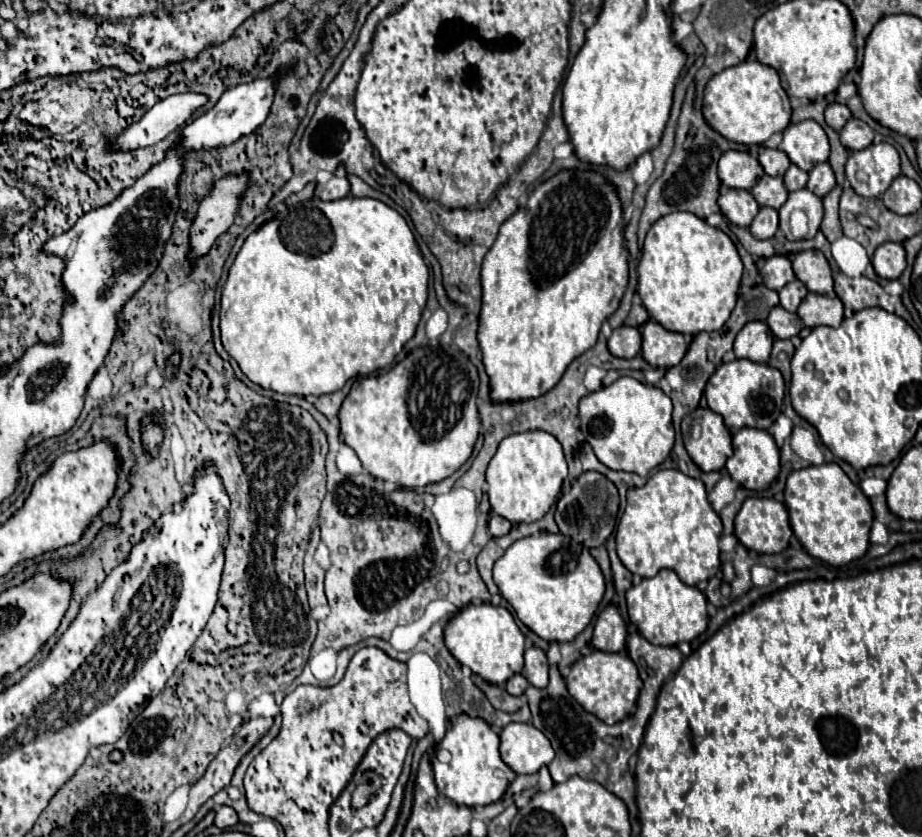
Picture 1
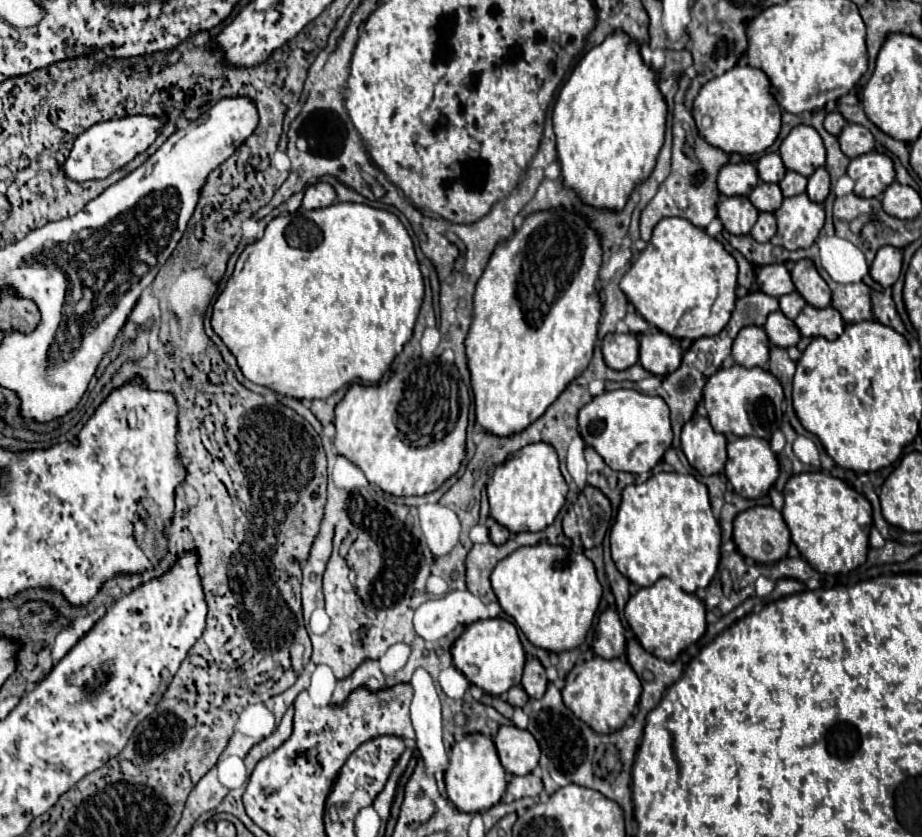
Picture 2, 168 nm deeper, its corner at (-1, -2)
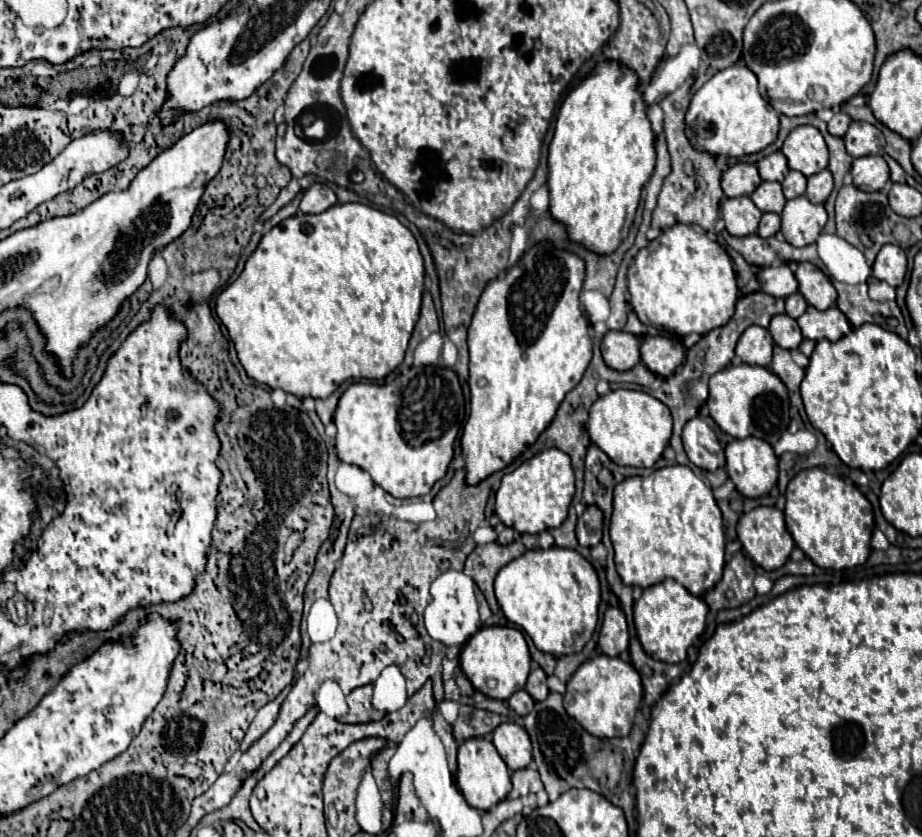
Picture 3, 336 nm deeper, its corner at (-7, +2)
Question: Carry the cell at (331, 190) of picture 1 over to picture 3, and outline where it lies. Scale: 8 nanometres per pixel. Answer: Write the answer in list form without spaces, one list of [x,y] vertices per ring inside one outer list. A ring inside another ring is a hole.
[[[314,183],[310,189],[304,191],[304,197],[300,201],[302,213],[322,213],[328,207],[336,205],[336,193],[326,183]]]

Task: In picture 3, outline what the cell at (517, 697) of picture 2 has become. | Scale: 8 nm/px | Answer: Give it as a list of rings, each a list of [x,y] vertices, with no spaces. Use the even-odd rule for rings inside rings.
[[[516,691],[516,693],[508,699],[508,707],[510,707],[518,717],[524,717],[524,715],[528,715],[528,711],[532,711],[534,699],[532,699],[526,691]]]

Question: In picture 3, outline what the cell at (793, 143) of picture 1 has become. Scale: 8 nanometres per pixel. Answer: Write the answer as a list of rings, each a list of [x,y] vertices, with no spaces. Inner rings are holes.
[[[802,125],[790,131],[782,145],[788,167],[810,177],[828,167],[828,147],[820,131],[812,125]]]

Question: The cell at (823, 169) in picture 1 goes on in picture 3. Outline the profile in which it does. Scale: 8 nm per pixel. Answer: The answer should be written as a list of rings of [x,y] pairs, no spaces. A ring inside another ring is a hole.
[[[828,169],[808,177],[808,189],[806,189],[806,197],[812,203],[824,203],[828,199],[828,195],[832,193],[832,173]]]

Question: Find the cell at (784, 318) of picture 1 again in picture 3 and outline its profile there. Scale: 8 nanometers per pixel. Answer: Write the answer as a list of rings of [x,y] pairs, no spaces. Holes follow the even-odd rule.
[[[774,315],[768,331],[770,331],[774,343],[782,349],[796,349],[804,339],[798,323],[788,315]]]

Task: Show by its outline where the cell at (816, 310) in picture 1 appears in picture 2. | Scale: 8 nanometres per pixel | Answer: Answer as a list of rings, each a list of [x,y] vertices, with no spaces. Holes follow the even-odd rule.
[[[806,305],[800,315],[794,319],[796,327],[804,337],[826,337],[826,339],[836,339],[844,331],[844,319],[834,307],[812,307]]]

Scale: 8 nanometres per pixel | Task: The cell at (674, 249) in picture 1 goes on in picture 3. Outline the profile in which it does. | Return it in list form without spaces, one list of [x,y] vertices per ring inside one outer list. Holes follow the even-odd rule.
[[[674,225],[664,229],[664,233],[650,241],[648,247],[640,249],[634,263],[628,269],[628,301],[644,325],[660,327],[676,335],[698,333],[704,335],[712,329],[724,327],[734,315],[734,305],[738,299],[736,273],[728,253],[706,233],[696,231],[692,225]]]

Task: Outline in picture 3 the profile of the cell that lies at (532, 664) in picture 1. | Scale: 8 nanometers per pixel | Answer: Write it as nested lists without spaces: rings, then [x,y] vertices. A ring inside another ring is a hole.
[[[534,667],[528,683],[526,683],[526,691],[532,695],[534,701],[544,701],[548,697],[548,687],[546,687],[546,673],[540,667]]]

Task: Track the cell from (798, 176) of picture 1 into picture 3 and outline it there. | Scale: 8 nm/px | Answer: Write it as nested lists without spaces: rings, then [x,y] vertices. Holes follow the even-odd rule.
[[[790,171],[786,179],[782,181],[782,189],[784,189],[786,199],[800,197],[806,193],[806,177],[800,171]]]

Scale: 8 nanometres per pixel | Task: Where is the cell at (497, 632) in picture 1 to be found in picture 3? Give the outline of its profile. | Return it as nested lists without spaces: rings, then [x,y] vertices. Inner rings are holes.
[[[482,627],[470,641],[464,645],[460,653],[460,669],[474,685],[474,689],[482,691],[486,697],[506,701],[512,693],[524,689],[528,673],[530,673],[530,653],[522,633],[516,627]],[[488,679],[496,681],[496,687],[488,687]]]

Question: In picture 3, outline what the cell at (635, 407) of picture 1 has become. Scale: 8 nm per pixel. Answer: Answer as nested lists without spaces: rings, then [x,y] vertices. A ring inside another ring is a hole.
[[[618,389],[610,391],[594,401],[588,417],[588,435],[594,445],[598,445],[616,465],[628,467],[654,467],[662,457],[670,435],[672,435],[672,415],[668,407],[644,391]]]

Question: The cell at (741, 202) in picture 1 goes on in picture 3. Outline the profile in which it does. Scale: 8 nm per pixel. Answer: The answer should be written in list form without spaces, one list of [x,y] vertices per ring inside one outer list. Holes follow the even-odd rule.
[[[734,197],[722,201],[722,219],[726,223],[726,231],[734,237],[746,237],[756,233],[760,223],[760,209],[752,203],[750,197]]]

